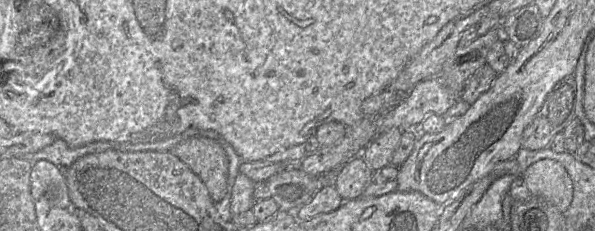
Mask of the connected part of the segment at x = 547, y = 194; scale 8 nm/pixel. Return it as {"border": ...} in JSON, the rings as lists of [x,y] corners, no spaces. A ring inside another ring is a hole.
{"border":[[[550,158],[538,160],[522,177],[533,196],[542,197],[563,213],[567,211],[573,199],[573,183],[560,162]]]}

